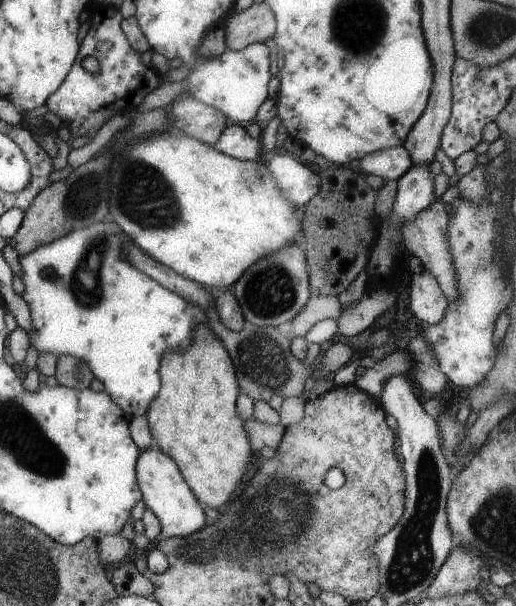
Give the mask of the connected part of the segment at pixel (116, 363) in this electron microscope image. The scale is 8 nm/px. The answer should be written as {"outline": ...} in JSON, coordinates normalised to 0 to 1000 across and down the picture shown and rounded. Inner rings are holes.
{"outline":[[[200,363],[163,376],[138,380],[116,393],[68,406],[60,414],[35,422],[35,432],[43,447],[43,455],[39,459],[45,467],[45,480],[39,488],[45,492],[45,497],[48,497],[58,513],[62,541],[52,546],[58,569],[62,569],[76,584],[91,581],[107,589],[132,586],[141,587],[149,594],[163,596],[176,611],[180,622],[196,630],[202,647],[211,652],[215,662],[219,662],[227,672],[233,672],[242,680],[244,686],[258,688],[279,685],[287,668],[310,640],[308,629],[304,629],[304,596],[308,596],[312,583],[316,583],[320,576],[355,576],[359,569],[364,571],[372,558],[372,546],[378,543],[380,536],[397,535],[399,540],[403,540],[403,526],[399,518],[378,502],[366,500],[347,485],[320,477],[308,465],[293,460],[281,449],[269,447],[266,442],[258,441],[248,432],[248,427],[231,416],[234,406],[242,406],[250,401],[256,399],[233,381],[227,371],[223,371],[223,366]]]}

